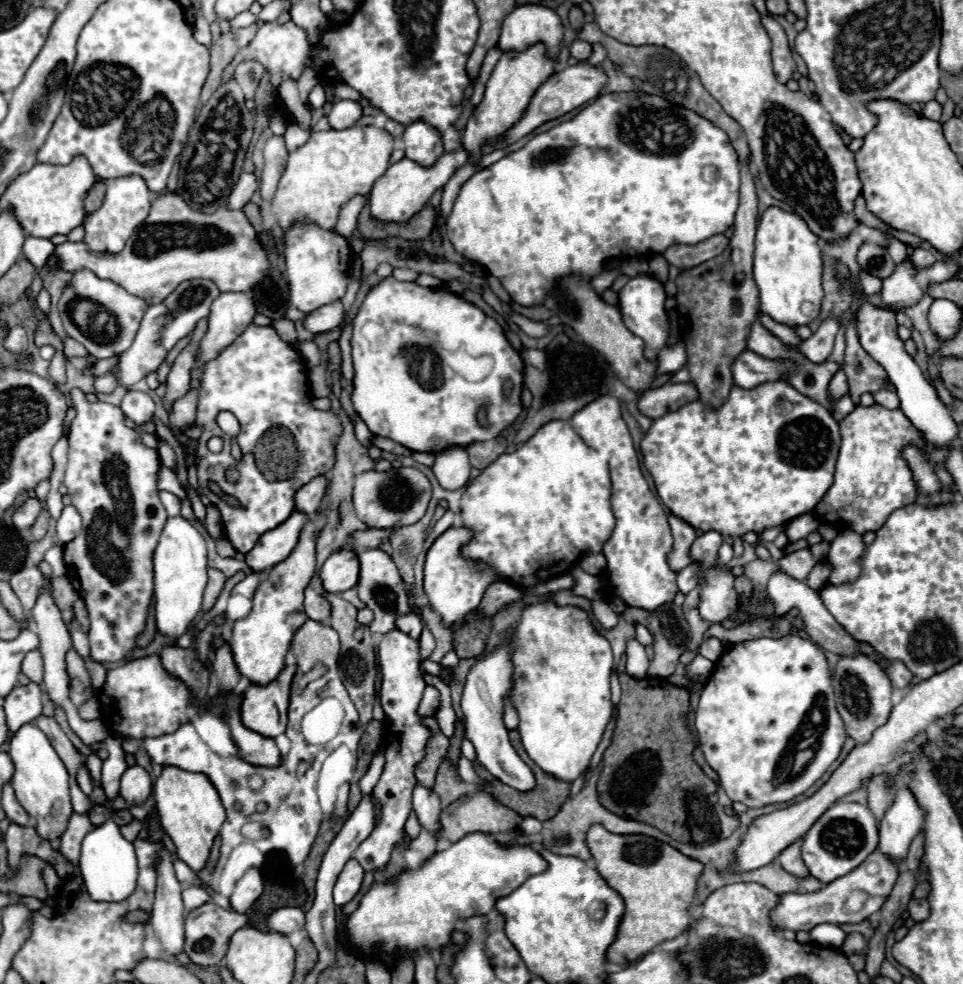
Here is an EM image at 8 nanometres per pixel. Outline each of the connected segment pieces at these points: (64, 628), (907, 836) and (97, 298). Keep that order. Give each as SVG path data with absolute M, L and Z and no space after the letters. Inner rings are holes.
M50 587L40 591L38 601L32 609L32 617L34 617L34 623L36 623L34 629L40 637L40 653L42 653L42 659L44 659L44 687L48 691L48 697L56 705L60 705L68 715L78 715L78 707L68 697L68 673L66 673L66 663L64 663L64 655L72 647L70 631L68 631L68 625L64 623L64 619L60 615L60 609L56 607L56 603L52 599Z
M908 783L900 785L896 797L880 821L878 849L890 859L904 861L912 839L924 825L924 811L916 803Z
M78 271L78 273L74 273L70 285L64 289L64 293L62 293L62 297L60 297L60 303L58 303L58 309L60 309L60 317L62 317L62 323L64 323L66 333L68 333L72 339L76 339L78 343L82 343L82 345L88 349L88 353L94 355L96 359L108 359L108 357L116 357L116 355L124 353L124 351L132 345L132 339L136 337L136 331L138 331L138 327L140 327L140 319L144 317L144 311L148 309L148 303L146 303L144 299L136 297L136 295L130 295L128 291L124 291L124 287L120 287L120 285L112 283L112 281L98 279L92 271ZM76 299L90 299L90 301L100 303L102 307L106 307L112 315L116 315L120 333L118 333L118 337L116 337L112 343L108 343L108 345L98 345L98 343L92 341L86 333L82 333L82 331L78 329L78 325L74 325L72 315L70 315L70 305L72 305Z

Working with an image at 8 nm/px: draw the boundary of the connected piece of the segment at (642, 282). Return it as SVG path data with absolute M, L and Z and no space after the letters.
M636 275L620 289L618 297L620 297L618 307L622 313L624 325L634 335L644 339L644 357L648 361L658 361L658 353L660 353L660 349L666 347L666 341L670 335L670 323L668 323L668 315L666 315L666 307L664 307L664 301L666 301L664 285L652 275Z

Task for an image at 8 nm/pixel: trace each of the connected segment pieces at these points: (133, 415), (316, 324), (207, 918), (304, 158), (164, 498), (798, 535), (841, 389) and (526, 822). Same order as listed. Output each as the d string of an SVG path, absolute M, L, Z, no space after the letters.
M128 391L120 407L126 413L126 417L130 417L136 423L150 421L150 417L154 415L154 401L144 391Z
M334 301L330 305L324 305L324 307L308 313L302 323L304 323L304 327L310 333L318 335L318 333L330 333L330 331L334 331L342 321L344 321L342 303Z
M204 903L202 907L190 911L188 917L186 917L186 945L184 945L184 953L196 965L204 965L204 967L220 965L222 959L224 959L224 955L226 955L230 937L234 935L234 931L238 931L246 923L248 923L246 915L222 909L216 903Z
M354 125L342 131L312 133L308 143L288 153L286 169L280 177L270 213L282 229L288 229L294 219L310 217L320 227L332 229L338 221L342 205L356 195L368 195L372 183L388 171L388 157L394 149L394 139L384 129Z
M160 491L160 501L162 501L162 505L166 507L166 511L168 511L170 517L180 515L180 499L178 499L176 495L172 495L172 493L168 493L168 491Z
M806 513L806 515L800 515L800 517L792 519L786 525L788 541L794 543L794 541L800 541L800 539L806 539L812 531L818 529L818 525L820 525L820 519L814 513Z
M838 369L836 375L834 375L832 381L830 381L830 397L832 397L832 399L838 399L838 397L842 397L844 393L848 393L848 383L846 383L844 371Z
M525 817L522 819L520 829L526 835L533 835L541 832L542 822L534 817Z

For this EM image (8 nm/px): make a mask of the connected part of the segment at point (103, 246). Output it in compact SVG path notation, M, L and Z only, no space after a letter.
M130 175L130 177L106 179L104 203L96 211L88 213L84 219L84 231L86 231L84 243L90 247L90 251L120 253L128 237L134 233L134 229L148 217L150 201L152 201L152 193L148 191L142 177Z

